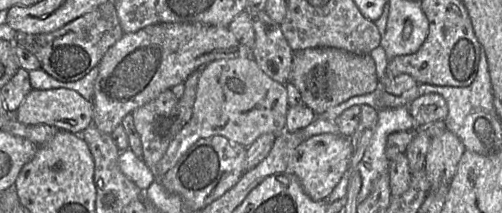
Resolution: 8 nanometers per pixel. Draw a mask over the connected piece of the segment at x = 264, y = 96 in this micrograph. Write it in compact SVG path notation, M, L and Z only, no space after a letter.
M252 57L207 64L200 70L191 119L155 165L155 177L162 178L199 139L222 136L247 148L263 134L278 135L286 131L288 109L286 85L269 78Z

